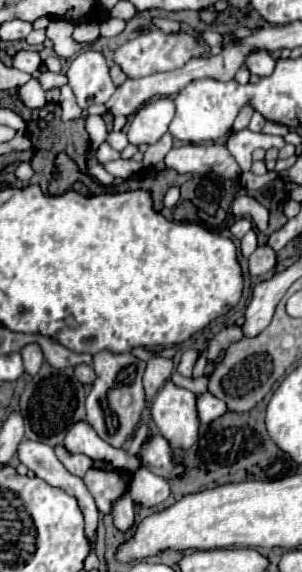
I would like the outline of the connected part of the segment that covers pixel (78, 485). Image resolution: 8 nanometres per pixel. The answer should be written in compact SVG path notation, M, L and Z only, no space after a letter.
M21 440L19 448L17 448L17 456L19 456L21 464L25 464L29 470L35 472L35 476L43 478L51 486L63 488L65 492L69 492L71 496L75 496L79 500L79 506L81 506L81 510L85 514L89 538L95 540L97 514L99 512L97 512L95 500L89 494L89 490L85 488L83 480L73 476L71 472L67 472L67 468L55 456L55 450L49 448L47 444L37 444L37 442L31 442L31 440Z

